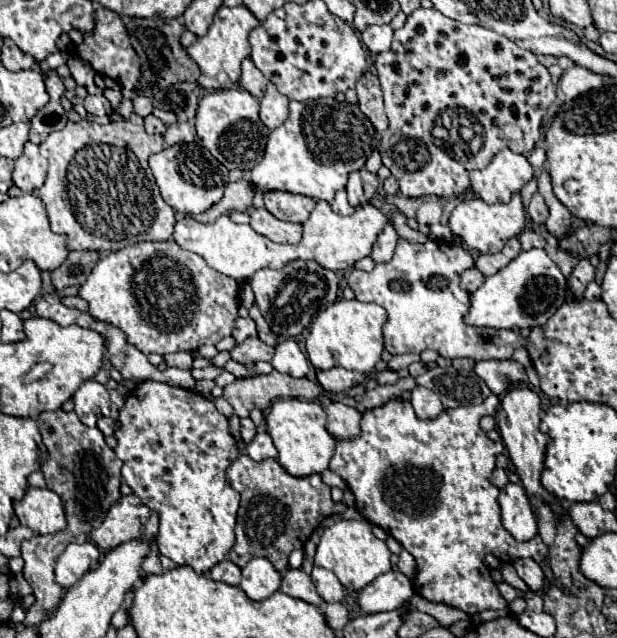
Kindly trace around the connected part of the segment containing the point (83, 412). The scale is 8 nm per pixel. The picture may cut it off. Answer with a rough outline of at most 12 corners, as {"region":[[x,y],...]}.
{"region":[[88,379],[72,397],[78,419],[96,427],[110,416],[104,385]]}

